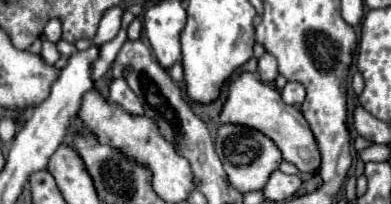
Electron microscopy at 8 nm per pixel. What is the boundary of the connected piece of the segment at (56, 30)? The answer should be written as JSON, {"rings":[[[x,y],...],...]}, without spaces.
{"rings":[[[50,20],[46,24],[46,28],[44,28],[44,36],[48,40],[52,40],[52,42],[58,42],[60,36],[62,36],[62,24],[60,24],[60,20]]]}

